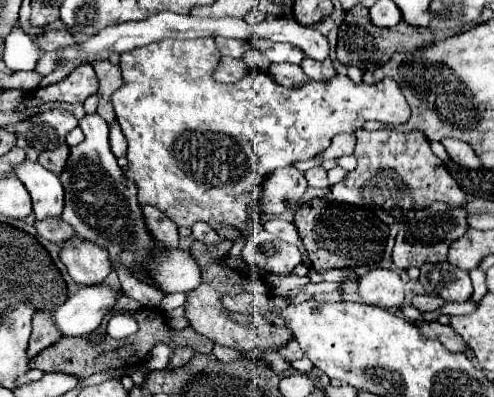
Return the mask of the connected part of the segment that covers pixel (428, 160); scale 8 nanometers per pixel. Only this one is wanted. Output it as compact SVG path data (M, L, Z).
M395 129L379 131L355 131L357 167L345 177L345 181L331 185L327 199L345 201L353 205L365 205L387 225L411 219L419 209L443 201L447 205L465 205L467 195L459 189L455 179L445 169L443 161L431 151L429 139L421 131L399 133Z

